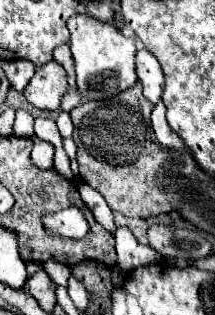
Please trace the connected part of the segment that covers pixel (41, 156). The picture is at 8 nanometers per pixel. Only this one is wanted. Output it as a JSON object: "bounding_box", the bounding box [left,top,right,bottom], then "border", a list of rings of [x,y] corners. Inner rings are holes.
{"bounding_box":[32,136,54,170],"border":[[[32,136],[34,140],[34,148],[32,148],[32,162],[42,168],[42,170],[50,170],[52,168],[52,160],[54,160],[54,146],[50,142],[44,142],[36,136]]]}

